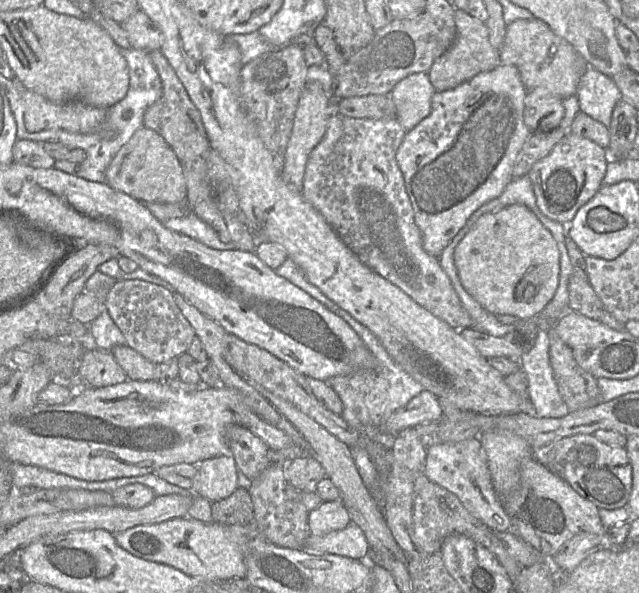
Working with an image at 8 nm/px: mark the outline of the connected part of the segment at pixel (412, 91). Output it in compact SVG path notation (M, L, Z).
M413 73L394 86L390 96L395 105L395 118L406 132L430 114L435 92L427 73Z

